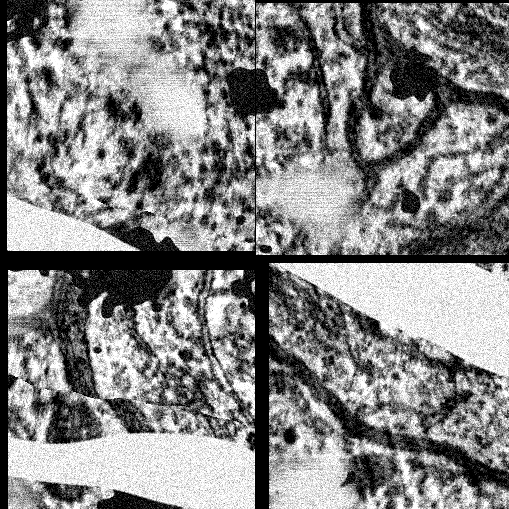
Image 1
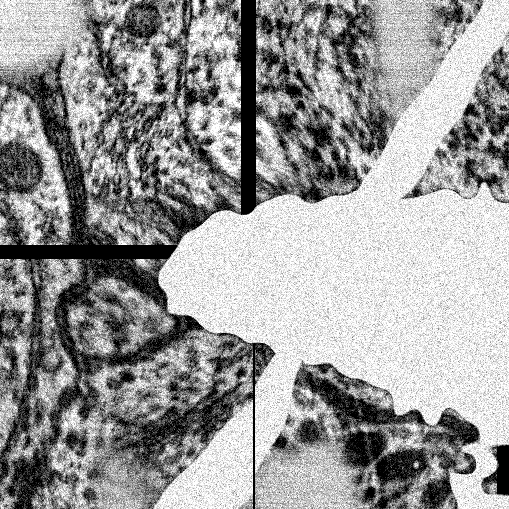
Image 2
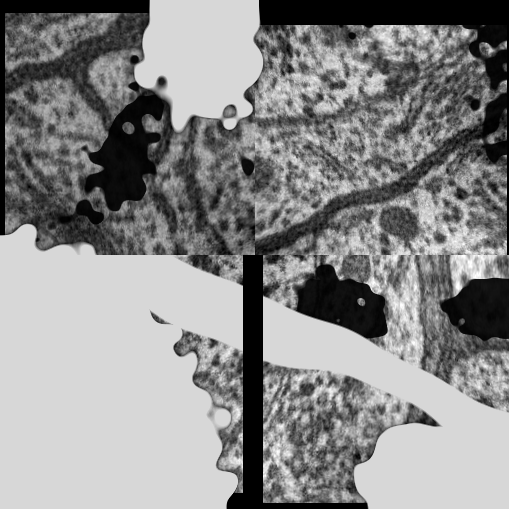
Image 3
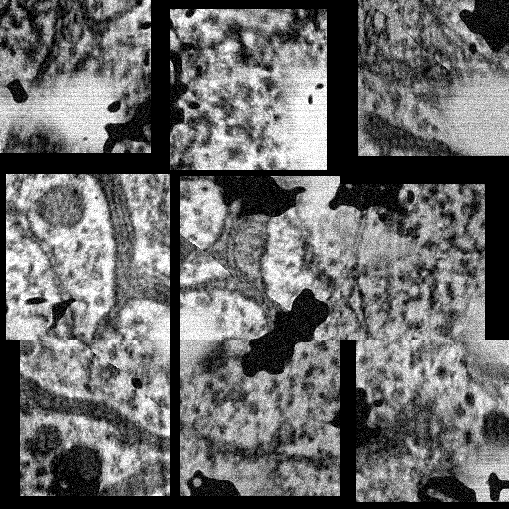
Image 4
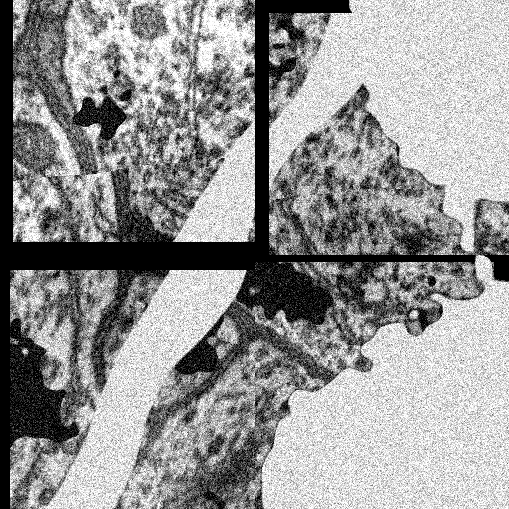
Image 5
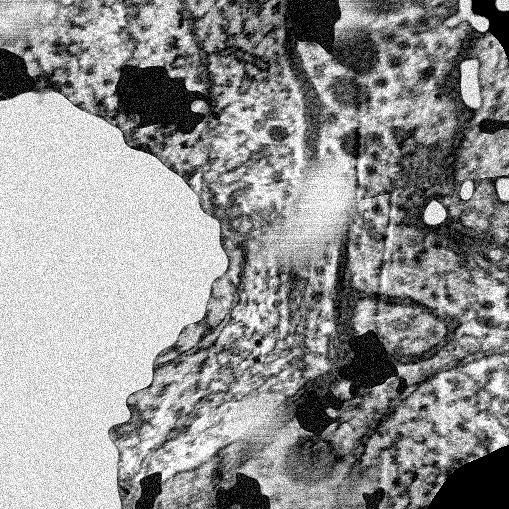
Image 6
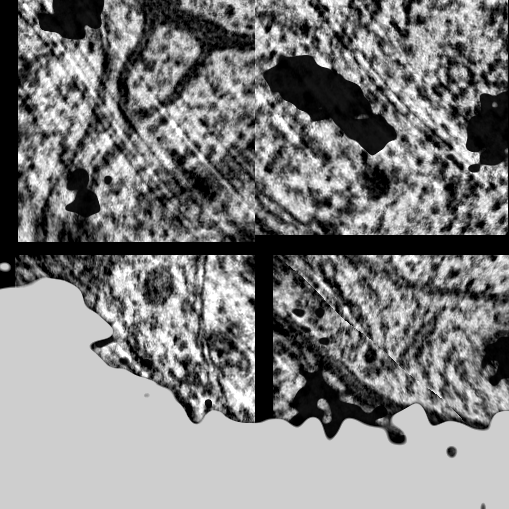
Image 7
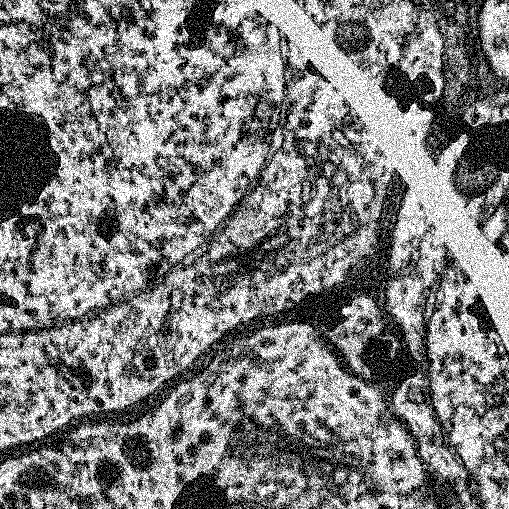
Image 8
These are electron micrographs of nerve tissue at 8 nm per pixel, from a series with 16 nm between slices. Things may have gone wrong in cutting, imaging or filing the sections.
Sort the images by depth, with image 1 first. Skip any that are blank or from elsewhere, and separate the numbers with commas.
1, 3, 5, 7, 8, 2, 6, 4

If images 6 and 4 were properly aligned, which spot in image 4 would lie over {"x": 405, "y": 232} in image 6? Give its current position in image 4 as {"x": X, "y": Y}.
{"x": 409, "y": 393}

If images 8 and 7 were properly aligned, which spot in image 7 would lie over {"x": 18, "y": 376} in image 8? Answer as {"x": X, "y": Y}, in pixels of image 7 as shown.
{"x": 463, "y": 344}

